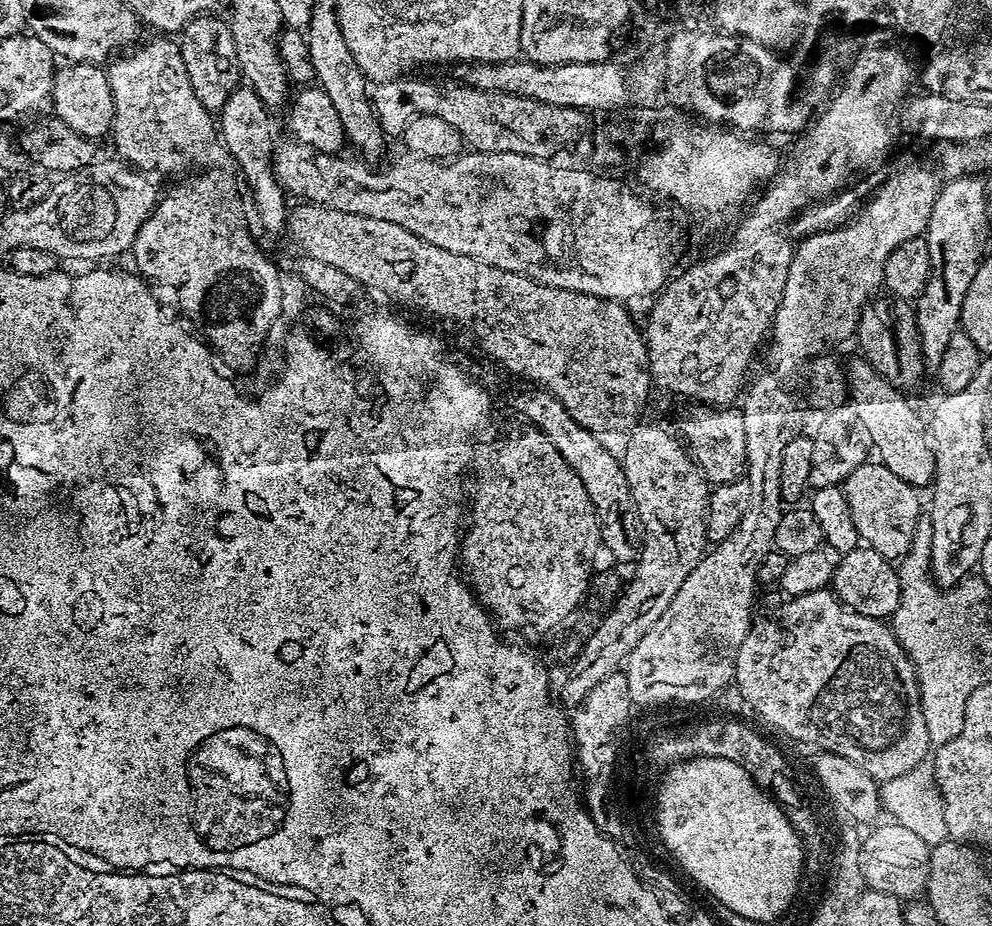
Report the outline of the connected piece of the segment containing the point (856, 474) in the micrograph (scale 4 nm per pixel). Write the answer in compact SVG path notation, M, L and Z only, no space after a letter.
M879 462L858 465L844 480L842 487L846 502L850 502L850 514L854 517L854 526L858 526L861 541L890 562L899 561L910 550L916 530L922 524L921 493Z

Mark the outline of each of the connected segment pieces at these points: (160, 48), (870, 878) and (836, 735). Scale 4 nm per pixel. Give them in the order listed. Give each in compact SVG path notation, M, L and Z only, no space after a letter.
M164 34L154 36L153 40L145 39L139 46L117 55L107 65L114 98L110 140L120 151L119 159L137 170L212 164L216 160L216 144L218 148L217 121L210 109L198 102L194 86L190 86L179 43Z
M887 823L877 825L876 834L870 838L870 844L866 844L862 864L866 885L874 892L890 893L902 900L915 899L927 889L930 845L906 826Z
M831 587L810 590L810 594L789 596L781 601L781 604L766 609L761 616L760 613L753 615L752 625L748 627L746 638L742 638L742 646L738 650L734 685L741 691L747 707L752 712L756 711L766 723L781 728L786 735L793 736L804 744L813 744L820 752L833 752L842 758L850 758L854 766L862 766L862 770L866 770L866 774L870 774L877 782L898 778L925 763L930 756L930 741L926 730L926 720L920 709L920 687L916 681L916 671L908 661L908 655L904 653L904 648L893 634L891 627L884 620L875 620L866 614L858 614L850 610L837 598Z

